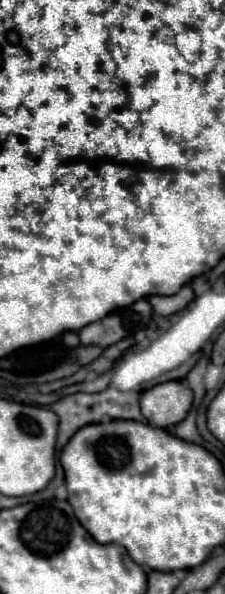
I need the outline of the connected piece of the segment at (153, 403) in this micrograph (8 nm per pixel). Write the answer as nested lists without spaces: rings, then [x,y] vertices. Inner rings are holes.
[[[167,381],[141,393],[143,417],[161,429],[185,419],[193,403],[193,391],[185,381]],[[183,415],[183,417],[179,417]]]

